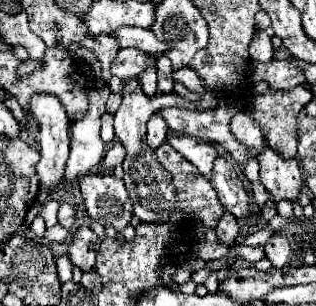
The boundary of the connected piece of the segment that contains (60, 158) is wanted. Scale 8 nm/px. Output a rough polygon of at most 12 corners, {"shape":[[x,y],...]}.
{"shape":[[31,97],[39,125],[41,187],[63,181],[69,117],[59,97]]}

